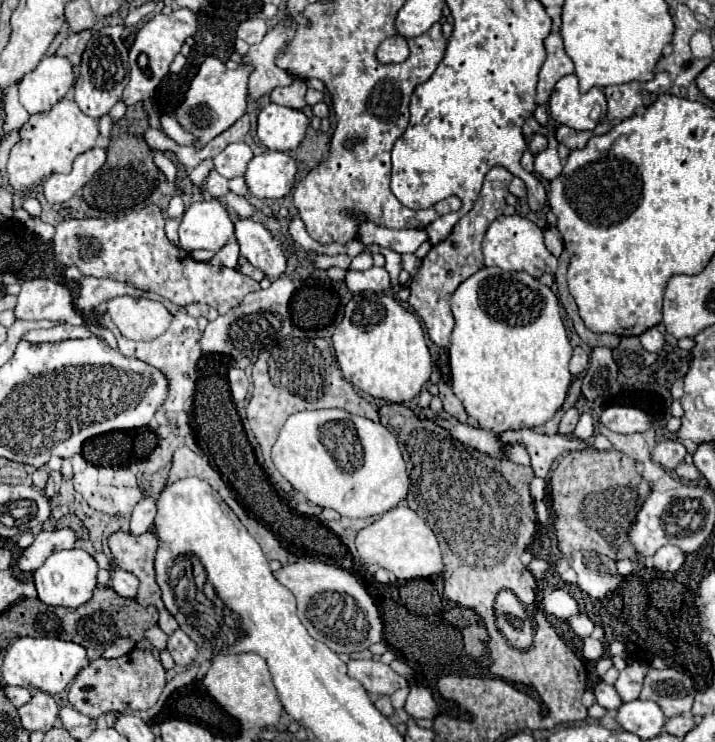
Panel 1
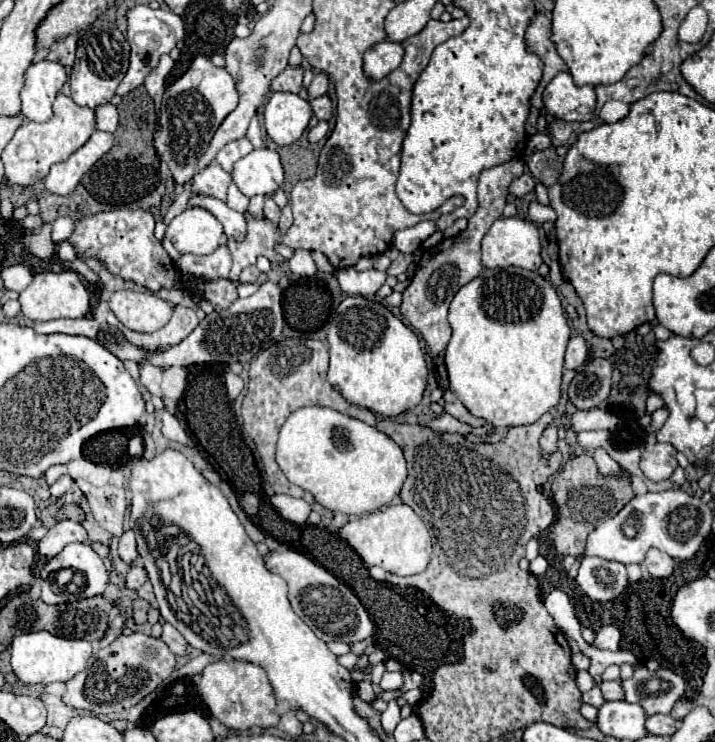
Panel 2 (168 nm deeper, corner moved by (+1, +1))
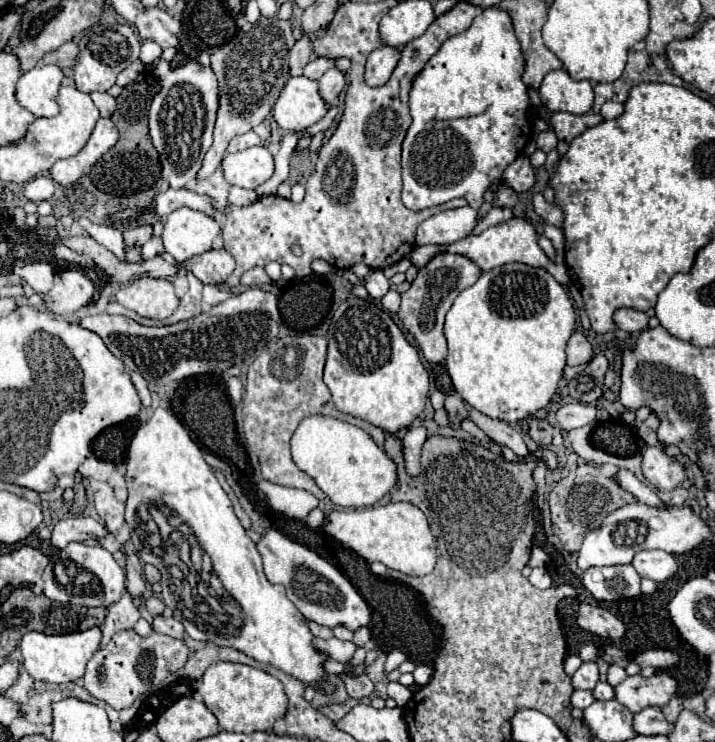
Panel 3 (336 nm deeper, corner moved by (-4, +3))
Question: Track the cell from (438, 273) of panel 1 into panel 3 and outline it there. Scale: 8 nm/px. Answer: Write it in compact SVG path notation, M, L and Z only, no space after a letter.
M439 253L423 269L419 269L417 279L401 295L401 309L397 315L403 321L403 327L417 339L423 351L423 357L429 363L441 363L447 357L447 339L443 337L445 313L451 309L455 297L465 287L473 285L479 277L481 277L481 269L469 257Z

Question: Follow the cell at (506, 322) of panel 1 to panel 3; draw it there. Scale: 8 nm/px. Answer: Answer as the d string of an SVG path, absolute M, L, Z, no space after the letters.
M509 263L503 269L485 271L479 281L459 293L445 317L445 337L449 343L447 373L455 391L477 411L507 423L527 421L543 409L563 377L565 345L575 331L575 309L565 289L545 269L531 269Z

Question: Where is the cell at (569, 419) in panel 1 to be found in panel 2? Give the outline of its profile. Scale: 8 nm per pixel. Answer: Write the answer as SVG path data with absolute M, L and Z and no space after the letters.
M554 425L546 427L546 431L540 437L540 447L544 455L550 455L550 451L556 451L556 441L558 441L558 429Z

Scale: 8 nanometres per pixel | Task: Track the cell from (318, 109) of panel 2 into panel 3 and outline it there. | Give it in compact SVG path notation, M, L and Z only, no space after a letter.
M331 67L321 79L319 79L319 93L325 101L325 107L331 109L331 103L333 99L339 97L339 93L343 91L345 87L345 75L341 71L337 71L335 67Z

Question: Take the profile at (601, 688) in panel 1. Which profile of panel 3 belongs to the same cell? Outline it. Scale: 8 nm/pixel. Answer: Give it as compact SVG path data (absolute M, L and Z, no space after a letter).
M577 689L577 691L571 695L571 705L573 705L573 707L579 707L579 709L587 709L587 705L591 705L593 701L595 701L595 697L593 697L591 691Z

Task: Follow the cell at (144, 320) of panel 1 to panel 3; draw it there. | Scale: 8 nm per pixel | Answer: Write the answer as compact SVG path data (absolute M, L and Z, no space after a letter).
M137 279L135 283L123 285L117 291L115 301L125 309L135 311L139 317L155 321L171 317L179 307L173 283L165 279Z

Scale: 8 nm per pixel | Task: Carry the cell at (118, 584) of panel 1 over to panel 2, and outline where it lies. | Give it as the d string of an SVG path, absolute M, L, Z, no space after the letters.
M134 563L126 575L126 585L130 589L140 589L144 583L148 581L148 573L146 569L142 567L142 563Z

